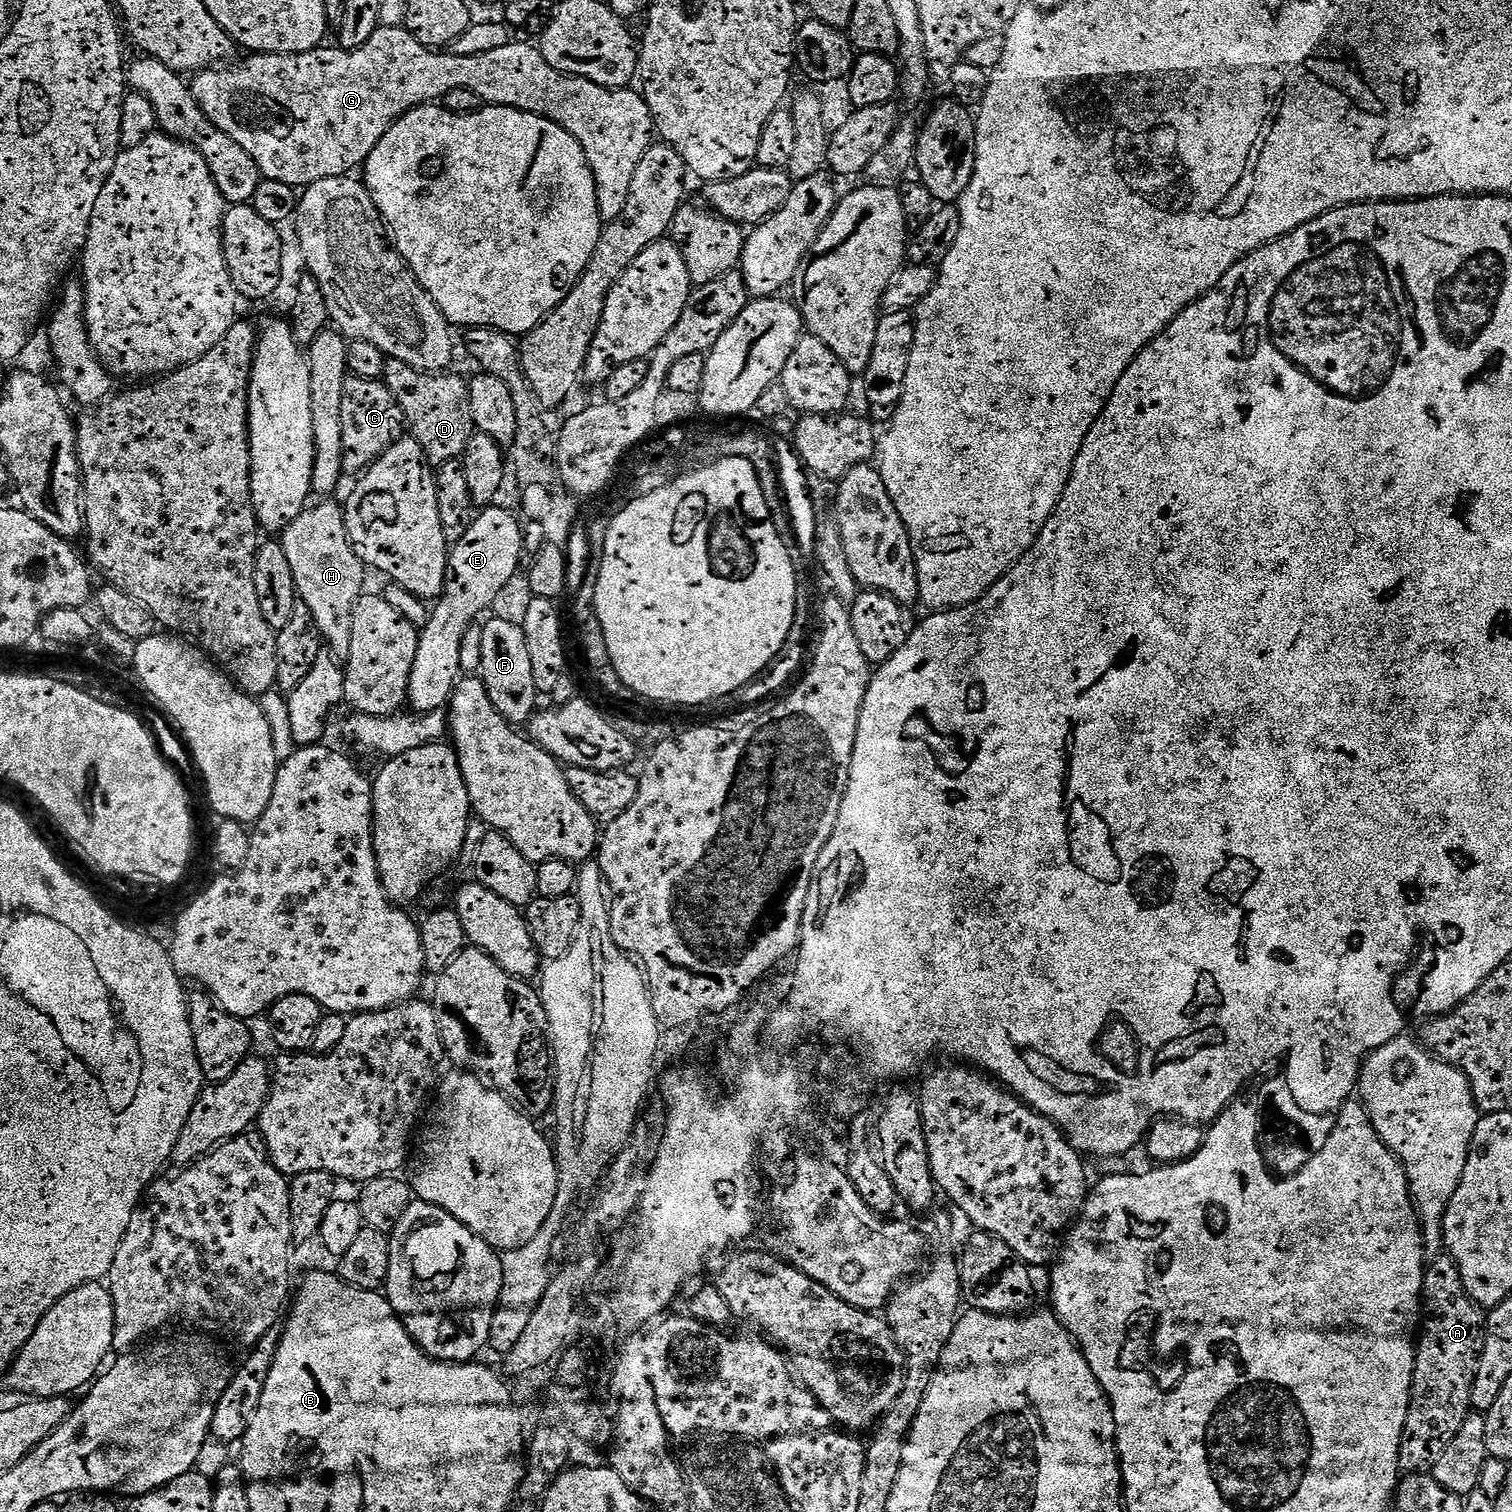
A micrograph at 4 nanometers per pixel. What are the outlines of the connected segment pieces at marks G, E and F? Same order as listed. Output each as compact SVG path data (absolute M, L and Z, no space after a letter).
M381 26L376 29L374 34L370 34L370 42L366 42L360 48L345 50L339 46L328 47L321 46L309 52L300 52L296 56L252 54L247 57L249 60L244 60L241 64L233 63L231 66L224 66L219 70L197 72L191 77L192 93L198 106L202 106L206 118L210 118L210 122L214 122L214 126L218 126L218 130L222 130L222 134L234 138L234 142L238 142L238 146L242 146L242 150L246 150L246 154L250 154L254 158L263 179L286 183L295 190L303 190L322 178L334 178L355 173L355 168L357 171L363 165L364 161L368 159L370 150L374 150L374 146L378 146L378 142L382 142L386 130L390 130L390 126L394 126L398 118L405 116L411 108L417 108L429 102L443 101L444 95L450 90L465 88L466 90L474 90L474 94L478 94L485 105L501 104L507 108L517 108L523 112L533 112L539 116L545 116L547 120L552 120L558 126L562 126L562 130L566 130L572 135L584 148L586 162L596 179L598 214L604 222L607 222L617 220L622 214L622 210L626 210L626 197L630 194L630 182L634 182L634 170L638 170L638 162L642 162L642 154L646 154L646 150L654 143L652 115L639 91L632 92L633 90L628 88L607 88L606 86L598 86L581 76L567 76L565 72L551 68L544 61L544 55L541 54L539 47L533 45L531 48L528 44L510 42L506 46L502 46L502 50L490 50L490 54L454 56L448 50L433 50L422 46L422 42L418 42L418 38L414 38L414 34L410 34L403 26L398 28Z
M489 506L483 509L473 519L461 540L451 545L448 553L448 569L444 575L444 594L438 600L438 604L444 607L444 613L440 616L441 622L444 623L444 632L431 632L430 629L423 627L419 629L418 654L414 658L414 670L410 670L407 699L410 708L412 704L413 713L423 714L447 709L452 699L452 691L462 676L460 670L462 638L466 638L468 630L477 623L475 620L503 594L504 587L515 578L516 571L520 568L520 555L524 552L524 532L520 529L515 514L500 507Z
M492 620L480 628L482 634L482 658L478 678L494 702L494 710L513 726L524 726L538 711L538 693L534 686L534 665L530 663L530 649L526 646L523 623L512 620Z

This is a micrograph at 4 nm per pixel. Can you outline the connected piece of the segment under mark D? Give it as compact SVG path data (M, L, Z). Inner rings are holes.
M388 360L382 377L390 394L394 394L398 406L404 412L407 431L408 428L412 431L409 432L411 439L419 442L425 458L432 466L463 457L474 431L468 380L448 375L452 374L419 372L417 368L406 366L406 362Z

